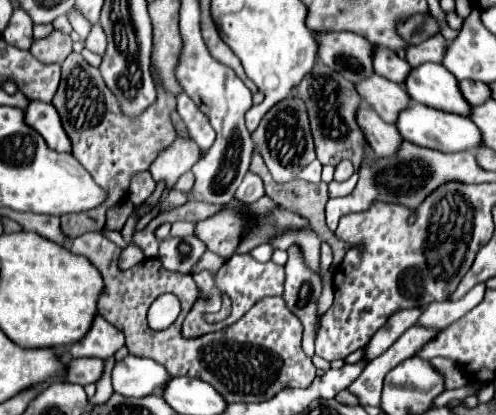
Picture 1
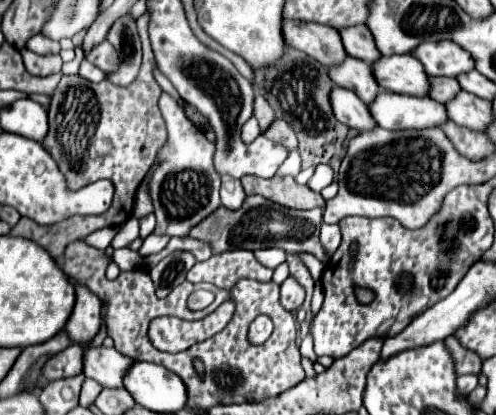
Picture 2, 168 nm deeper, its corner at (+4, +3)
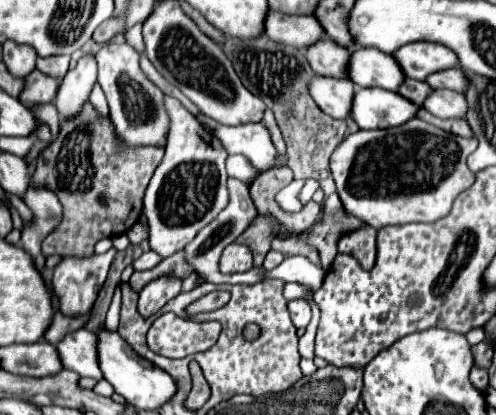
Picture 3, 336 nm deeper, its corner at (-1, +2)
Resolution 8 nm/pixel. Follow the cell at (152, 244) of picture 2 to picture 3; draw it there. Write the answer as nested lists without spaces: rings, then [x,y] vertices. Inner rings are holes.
[[[148,250],[148,252],[144,252],[138,260],[134,260],[134,264],[132,264],[132,268],[136,270],[136,272],[142,272],[142,270],[150,270],[150,268],[154,268],[154,266],[158,266],[160,264],[160,256],[156,254],[156,252],[152,252],[152,250]]]

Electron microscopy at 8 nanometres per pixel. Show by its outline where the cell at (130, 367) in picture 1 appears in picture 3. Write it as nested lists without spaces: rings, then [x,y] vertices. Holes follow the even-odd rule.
[[[82,328],[68,334],[68,338],[56,344],[56,350],[60,354],[60,362],[64,368],[74,370],[80,376],[102,380],[96,360],[96,334],[92,334],[90,330]]]

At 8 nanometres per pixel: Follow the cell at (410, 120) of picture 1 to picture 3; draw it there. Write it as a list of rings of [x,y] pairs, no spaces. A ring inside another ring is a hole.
[[[356,90],[352,100],[350,118],[356,122],[360,130],[376,130],[376,128],[394,128],[410,118],[414,118],[418,106],[402,98],[400,94],[392,94],[390,90]]]

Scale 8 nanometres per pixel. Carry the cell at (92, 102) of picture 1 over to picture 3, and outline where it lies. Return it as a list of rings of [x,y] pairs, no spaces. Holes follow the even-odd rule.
[[[86,102],[80,116],[62,124],[58,138],[40,154],[32,174],[34,186],[52,190],[64,210],[60,226],[42,242],[44,256],[90,256],[98,240],[128,232],[142,214],[144,190],[162,156],[162,148],[122,148],[110,118],[98,118],[92,104]]]

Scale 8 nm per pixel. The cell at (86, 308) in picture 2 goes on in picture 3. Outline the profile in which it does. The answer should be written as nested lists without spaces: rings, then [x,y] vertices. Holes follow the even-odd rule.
[[[108,250],[106,254],[92,254],[86,258],[80,256],[64,256],[56,266],[54,266],[54,276],[52,276],[52,290],[54,296],[58,300],[58,308],[62,314],[66,316],[76,316],[76,314],[84,314],[88,310],[92,310],[96,296],[106,280],[108,268],[112,264],[116,250]]]

